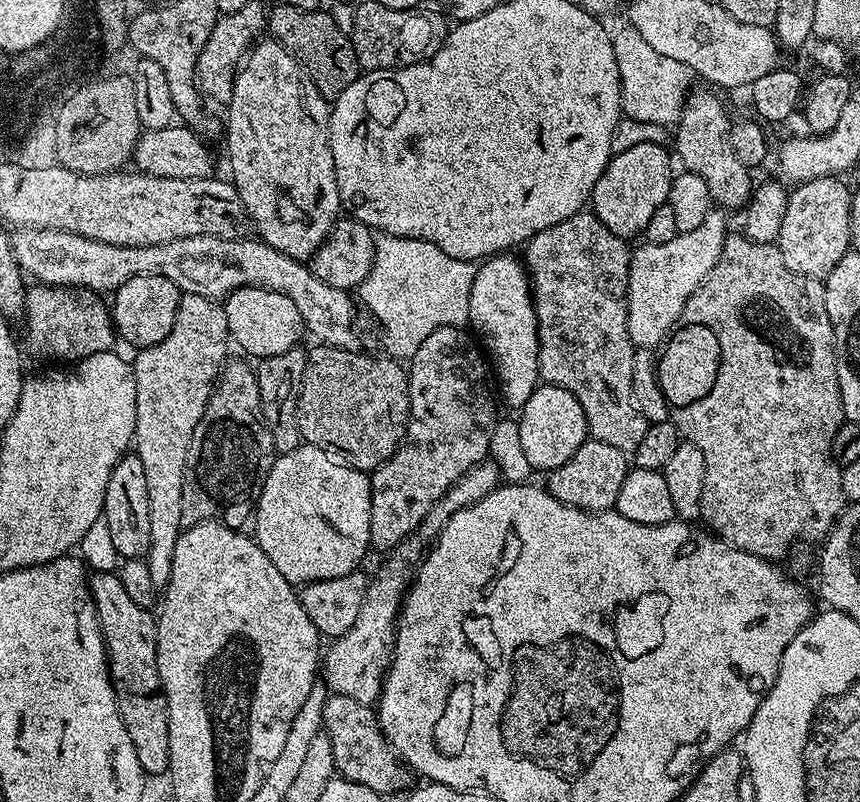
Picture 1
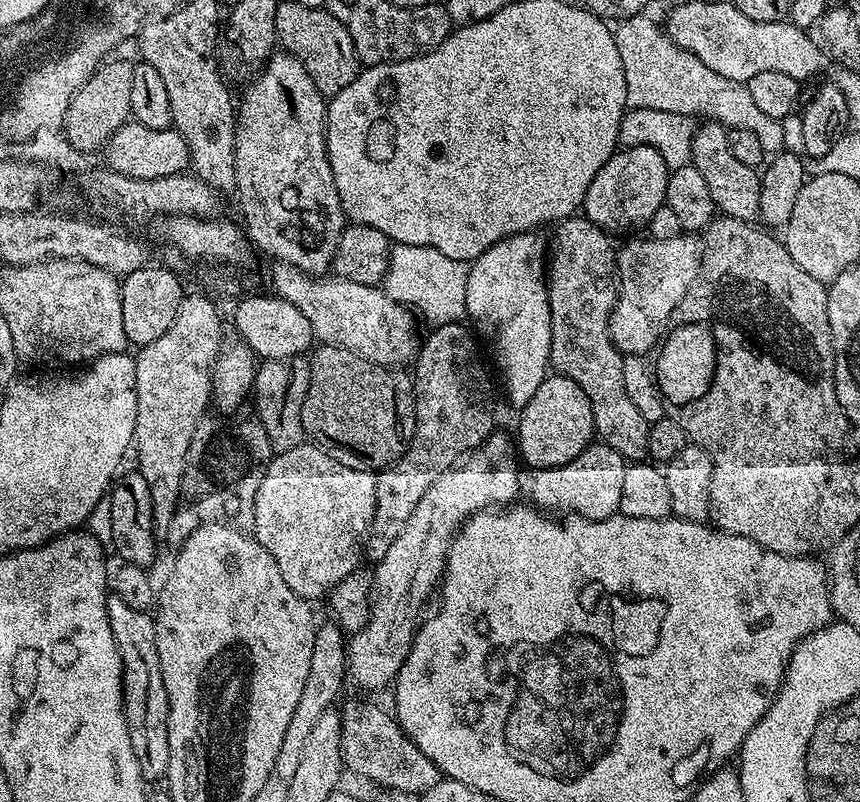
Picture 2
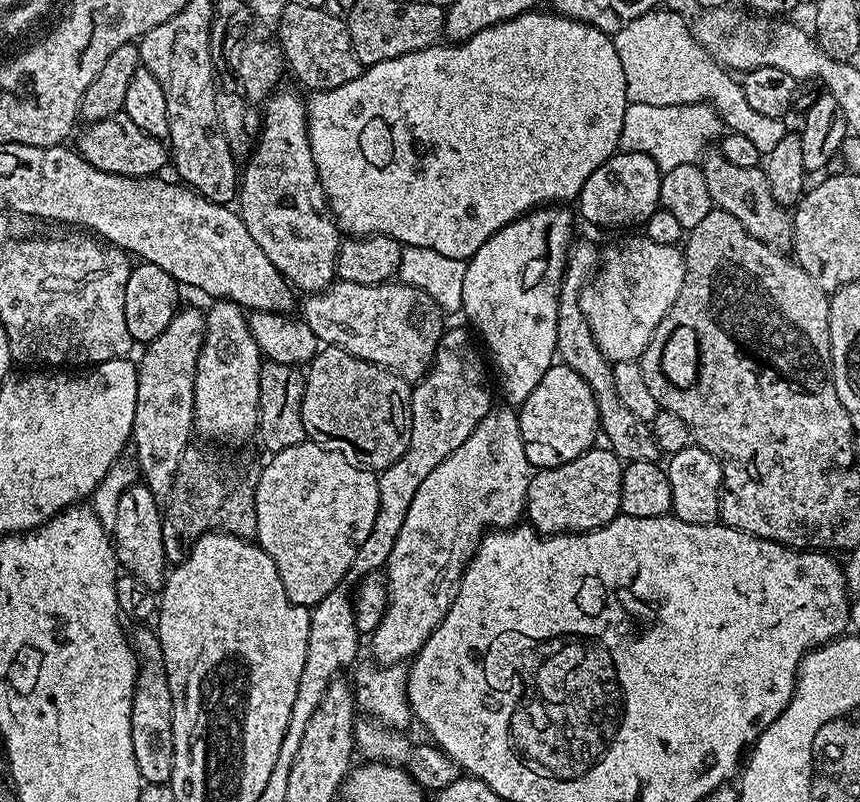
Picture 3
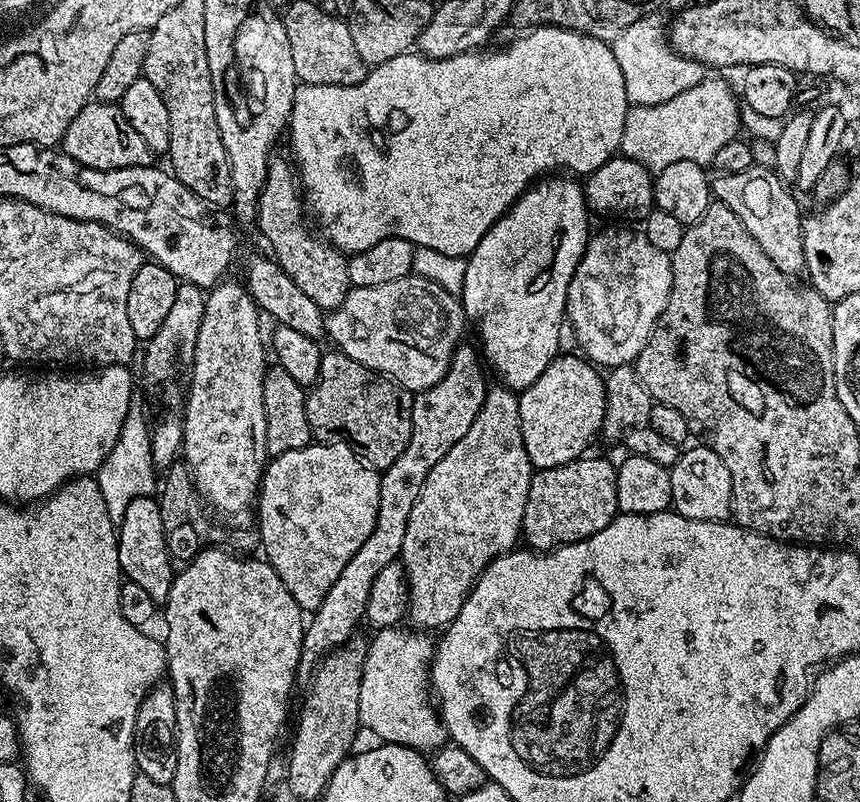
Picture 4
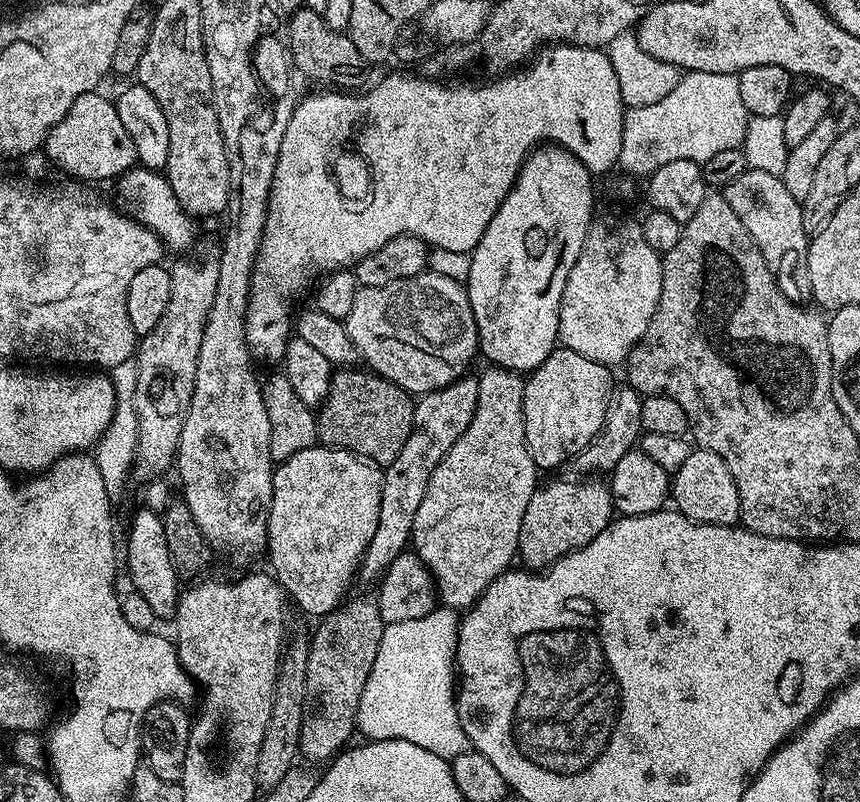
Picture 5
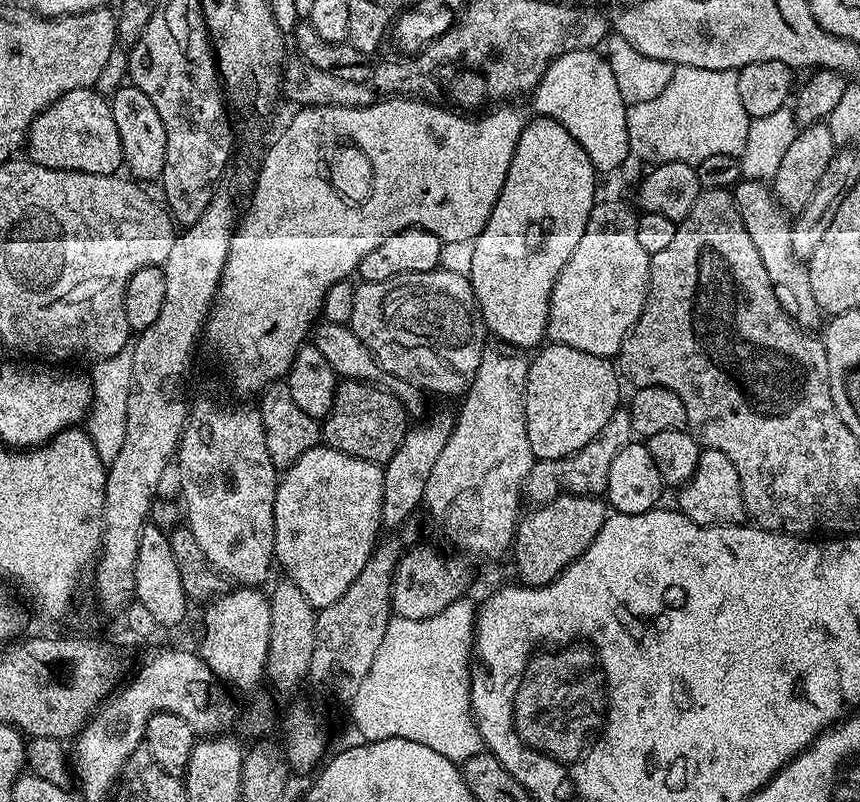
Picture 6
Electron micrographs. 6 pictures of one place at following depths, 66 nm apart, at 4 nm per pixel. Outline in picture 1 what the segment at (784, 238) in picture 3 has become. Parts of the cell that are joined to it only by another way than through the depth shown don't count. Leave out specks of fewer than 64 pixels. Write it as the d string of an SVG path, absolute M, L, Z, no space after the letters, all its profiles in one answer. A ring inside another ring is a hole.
M692 90L688 93L683 111L674 128L676 130L676 150L674 148L674 152L678 160L678 155L680 155L680 160L684 163L681 165L687 171L697 172L702 178L702 182L706 182L706 187L710 189L712 195L713 205L724 210L729 210L728 208L743 209L752 199L753 173L746 166L742 166L742 162L738 162L738 157L734 155L734 149L730 146L733 117L728 117L723 102L715 96L715 94L717 95L715 91L712 92Z

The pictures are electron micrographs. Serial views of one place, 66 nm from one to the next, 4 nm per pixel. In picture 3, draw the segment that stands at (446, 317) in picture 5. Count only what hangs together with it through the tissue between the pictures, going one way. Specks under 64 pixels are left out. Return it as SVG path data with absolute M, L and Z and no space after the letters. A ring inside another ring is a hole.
M340 280L332 287L307 297L302 319L314 330L321 345L341 348L366 362L397 372L403 380L415 382L428 373L428 367L436 353L440 336L446 330L445 313L425 292L409 284L389 282L387 284L355 284Z

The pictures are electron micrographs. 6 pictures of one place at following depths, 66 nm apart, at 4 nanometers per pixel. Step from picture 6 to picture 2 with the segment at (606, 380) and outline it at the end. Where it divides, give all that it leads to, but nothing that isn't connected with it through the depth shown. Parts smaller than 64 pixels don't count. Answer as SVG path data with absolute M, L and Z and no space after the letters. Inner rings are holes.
M548 375L519 416L518 456L529 469L557 468L571 464L578 454L582 454L582 450L593 443L596 427L594 414L590 410L590 398L586 398L586 390L582 390L582 386L578 386L578 382L569 376Z

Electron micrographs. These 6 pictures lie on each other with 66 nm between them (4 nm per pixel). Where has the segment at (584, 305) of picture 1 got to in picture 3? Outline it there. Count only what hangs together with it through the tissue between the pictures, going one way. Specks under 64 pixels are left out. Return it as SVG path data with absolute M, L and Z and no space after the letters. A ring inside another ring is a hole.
M577 239L568 246L568 263L564 266L564 276L560 279L560 296L558 297L558 334L556 350L559 359L566 366L578 370L582 378L592 387L592 393L600 415L600 432L606 439L607 447L615 456L624 462L659 461L662 453L652 433L651 423L635 414L630 414L626 406L622 406L622 398L618 398L618 390L614 390L612 364L598 350L598 342L594 342L594 334L582 314L580 292L585 284L591 281L602 264L602 252L588 240Z

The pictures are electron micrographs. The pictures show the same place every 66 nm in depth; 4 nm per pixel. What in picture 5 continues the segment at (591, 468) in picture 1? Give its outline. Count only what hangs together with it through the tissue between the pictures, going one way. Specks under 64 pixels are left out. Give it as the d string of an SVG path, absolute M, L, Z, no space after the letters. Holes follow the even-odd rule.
M576 478L580 480L548 480L539 485L530 498L530 506L526 506L526 514L522 514L522 530L518 530L518 560L525 569L547 570L556 560L577 552L582 546L594 542L602 530L614 519L612 506L612 489L600 478Z

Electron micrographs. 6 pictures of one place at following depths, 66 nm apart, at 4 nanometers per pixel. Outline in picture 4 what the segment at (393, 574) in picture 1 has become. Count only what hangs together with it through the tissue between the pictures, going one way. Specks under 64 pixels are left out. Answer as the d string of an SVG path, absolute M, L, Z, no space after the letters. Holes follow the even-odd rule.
M489 387L486 398L482 402L482 410L478 410L478 418L474 418L470 430L466 430L466 434L462 434L462 438L458 438L458 442L454 442L454 446L450 446L450 450L440 459L438 466L434 466L434 470L430 470L430 474L426 474L426 482L422 482L422 490L418 490L418 498L414 502L414 506L410 506L410 518L406 522L406 534L402 538L399 563L404 565L404 573L408 575L408 611L406 616L409 621L412 619L416 623L413 625L417 629L433 630L432 628L437 628L440 630L451 624L458 614L458 610L462 610L468 592L476 583L476 579L486 570L486 566L497 560L502 554L511 552L517 547L522 536L522 518L526 514L526 498L530 490L533 471L530 458L526 454L526 446L522 442L519 395L511 388Z

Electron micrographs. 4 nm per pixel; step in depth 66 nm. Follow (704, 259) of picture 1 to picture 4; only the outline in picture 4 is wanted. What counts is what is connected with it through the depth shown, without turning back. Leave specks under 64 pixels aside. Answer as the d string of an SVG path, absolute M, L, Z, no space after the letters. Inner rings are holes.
M608 228L605 232L600 232L589 239L588 245L584 247L584 256L578 262L574 278L568 287L568 311L566 313L567 323L572 324L572 332L576 335L576 340L580 343L579 351L591 363L599 366L601 369L607 370L617 368L623 364L632 364L638 358L638 354L646 346L646 342L650 338L650 334L654 330L654 326L658 322L658 318L662 314L662 310L666 306L666 302L670 298L670 290L672 289L672 258L669 253L658 250L658 246L650 246L650 242L644 237L643 231L636 230L631 232L628 228Z

